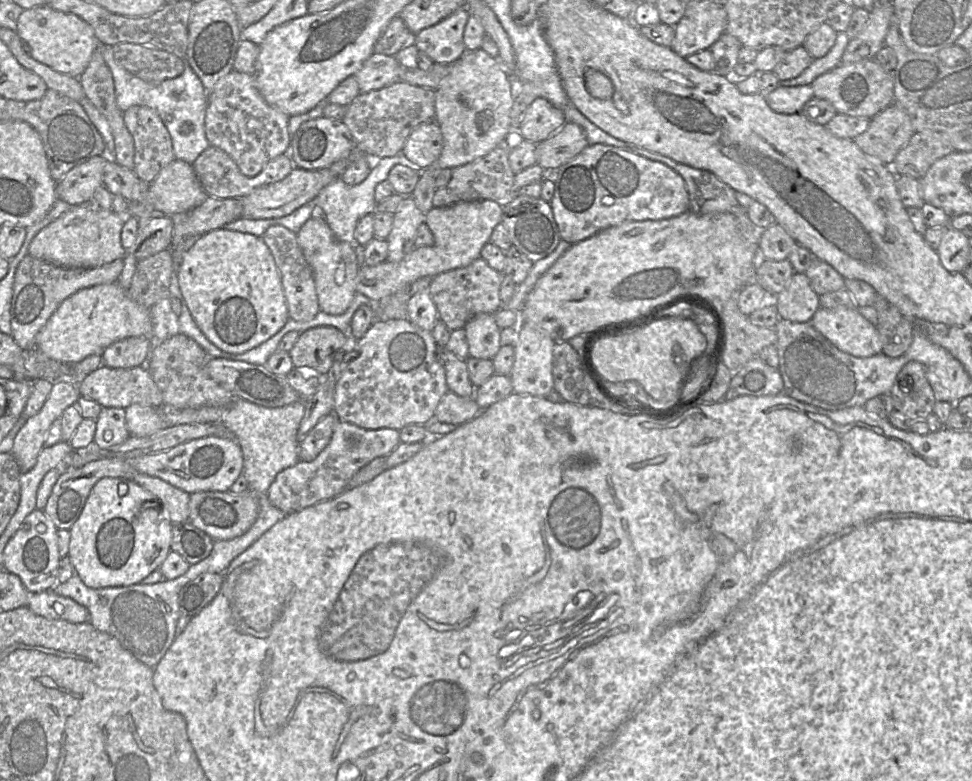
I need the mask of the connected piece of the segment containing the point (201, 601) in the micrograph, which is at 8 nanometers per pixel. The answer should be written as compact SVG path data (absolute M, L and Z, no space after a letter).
M202 573L182 587L179 592L181 615L194 616L200 612L220 590L223 573Z

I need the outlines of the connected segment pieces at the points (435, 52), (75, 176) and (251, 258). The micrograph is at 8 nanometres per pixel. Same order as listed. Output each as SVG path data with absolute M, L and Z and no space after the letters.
M460 8L437 24L415 34L411 42L434 63L452 64L467 51L463 33L469 15L467 8Z
M108 154L94 156L72 168L57 182L57 199L70 205L89 203L95 190L103 184L104 167L109 158Z
M221 227L199 236L180 257L178 281L197 326L225 352L241 354L257 347L289 319L273 255L262 237L251 233Z

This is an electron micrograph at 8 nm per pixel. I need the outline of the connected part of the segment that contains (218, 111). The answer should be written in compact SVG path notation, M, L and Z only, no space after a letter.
M230 71L220 78L208 93L205 116L205 133L210 145L225 151L247 176L257 175L264 166L279 155L288 153L291 135L288 131L289 116L269 105L256 87L255 74Z

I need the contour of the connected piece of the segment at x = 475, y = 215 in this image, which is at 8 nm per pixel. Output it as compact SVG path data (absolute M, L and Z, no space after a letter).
M493 200L464 201L450 206L433 207L425 214L425 224L434 236L431 246L415 247L398 262L384 261L375 266L361 265L356 291L372 303L395 294L402 286L421 277L431 277L456 268L466 267L480 257L497 224L502 222L505 208Z

